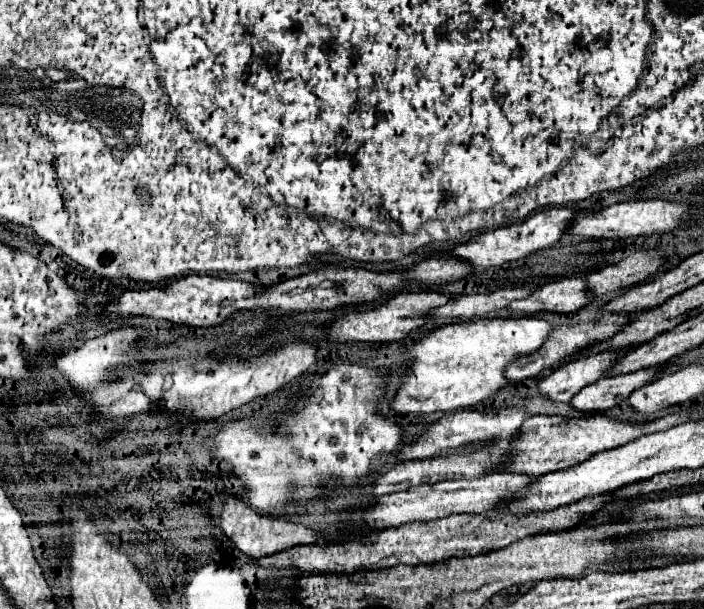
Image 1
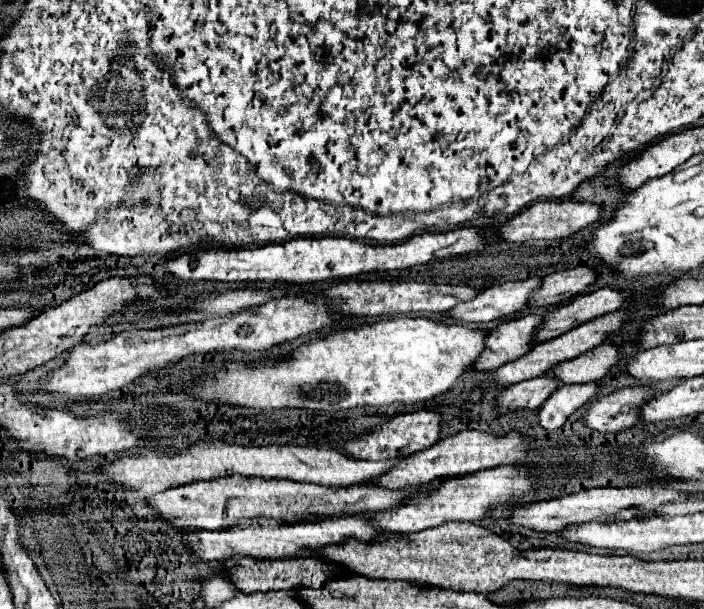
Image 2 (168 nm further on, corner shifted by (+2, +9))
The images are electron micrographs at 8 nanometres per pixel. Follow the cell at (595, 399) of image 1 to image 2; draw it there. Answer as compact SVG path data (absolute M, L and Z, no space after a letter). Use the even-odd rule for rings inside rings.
M598 382L560 386L540 408L540 424L550 432L558 430L566 422L566 418L578 408L582 408L592 396L596 396L598 390Z

